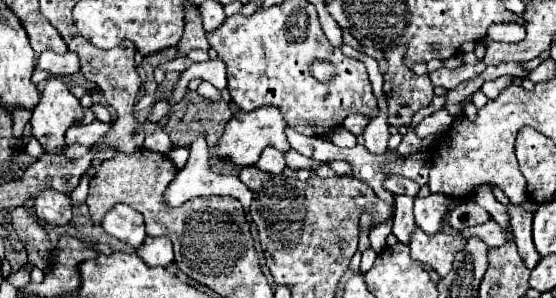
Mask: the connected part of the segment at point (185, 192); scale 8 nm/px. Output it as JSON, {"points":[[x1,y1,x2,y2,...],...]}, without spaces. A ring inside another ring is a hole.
{"points":[[200,135,200,137,196,137,192,141,192,145,190,145,190,159,184,165,184,169,180,169,176,173,176,177,172,179,172,183,168,185,168,189,164,193,164,201,168,203,168,207,180,207,182,203,186,203,186,201,190,201,194,197,208,197,208,195,232,195,246,209,250,207,250,201,252,201,252,191,238,177,226,177,226,175,212,173,210,163,208,163,208,145,206,145,206,139]]}

